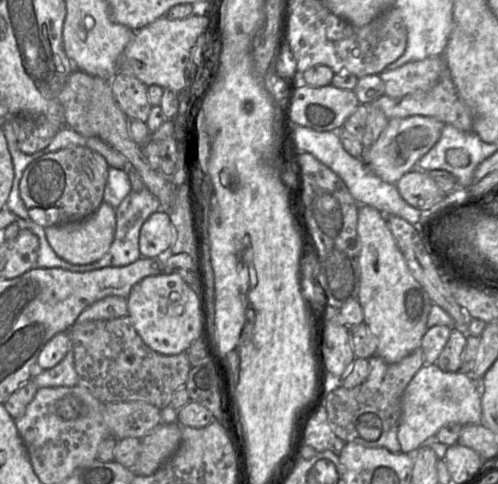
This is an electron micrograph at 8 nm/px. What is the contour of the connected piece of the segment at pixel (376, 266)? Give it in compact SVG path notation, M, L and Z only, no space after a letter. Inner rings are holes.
M360 205L357 233L360 239L358 300L363 309L364 323L377 339L376 355L387 363L397 363L421 347L433 303L411 274L381 211L370 205Z

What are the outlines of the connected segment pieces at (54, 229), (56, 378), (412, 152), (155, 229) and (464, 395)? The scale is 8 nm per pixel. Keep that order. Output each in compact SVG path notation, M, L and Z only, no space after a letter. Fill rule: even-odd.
M102 202L99 208L84 220L45 228L47 240L58 257L75 265L91 264L100 260L113 242L116 228L116 211Z
M72 349L53 368L36 370L30 380L38 388L76 386L78 384L78 375L74 366Z
M414 115L389 119L387 127L369 148L364 147L362 160L383 181L396 184L407 172L416 169L417 162L440 139L445 123L434 118Z
M156 211L144 222L140 230L139 250L142 257L156 258L167 255L176 241L176 229L169 214Z
M425 364L412 378L402 395L401 417L398 426L398 441L404 453L417 450L426 441L431 441L444 425L458 423L462 426L481 424L482 406L480 380L461 371L445 372L436 364Z

